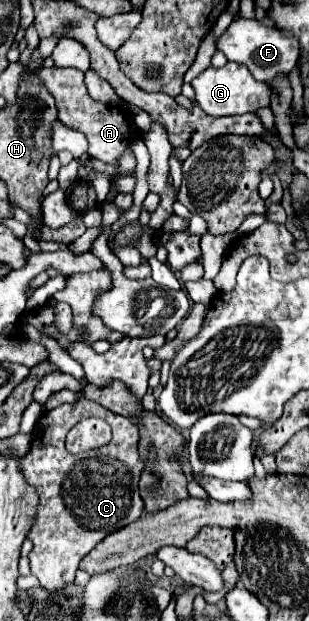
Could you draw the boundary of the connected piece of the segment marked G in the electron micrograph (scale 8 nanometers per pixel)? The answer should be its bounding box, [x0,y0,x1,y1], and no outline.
[191,63,271,117]

